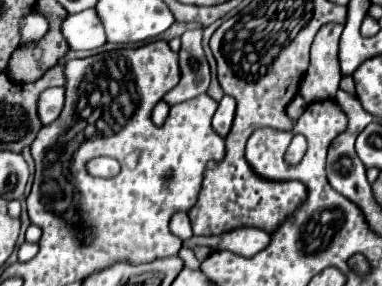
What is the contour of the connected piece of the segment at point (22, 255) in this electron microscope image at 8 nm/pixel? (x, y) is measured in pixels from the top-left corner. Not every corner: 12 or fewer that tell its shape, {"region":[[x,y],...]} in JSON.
{"region":[[24,242],[18,250],[18,260],[28,262],[36,256],[38,244]]}

